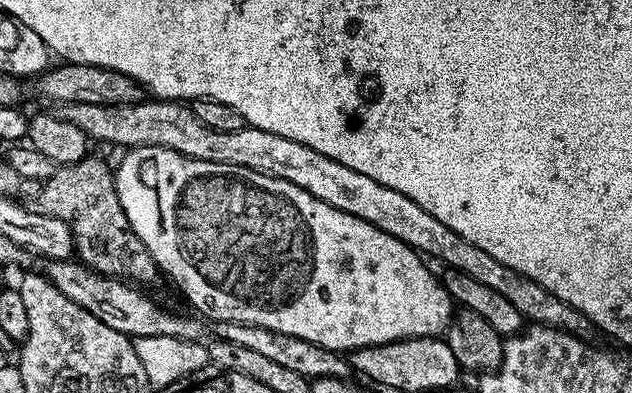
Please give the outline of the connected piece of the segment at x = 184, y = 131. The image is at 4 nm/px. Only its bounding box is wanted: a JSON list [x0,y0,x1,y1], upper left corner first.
[61,100,592,336]

